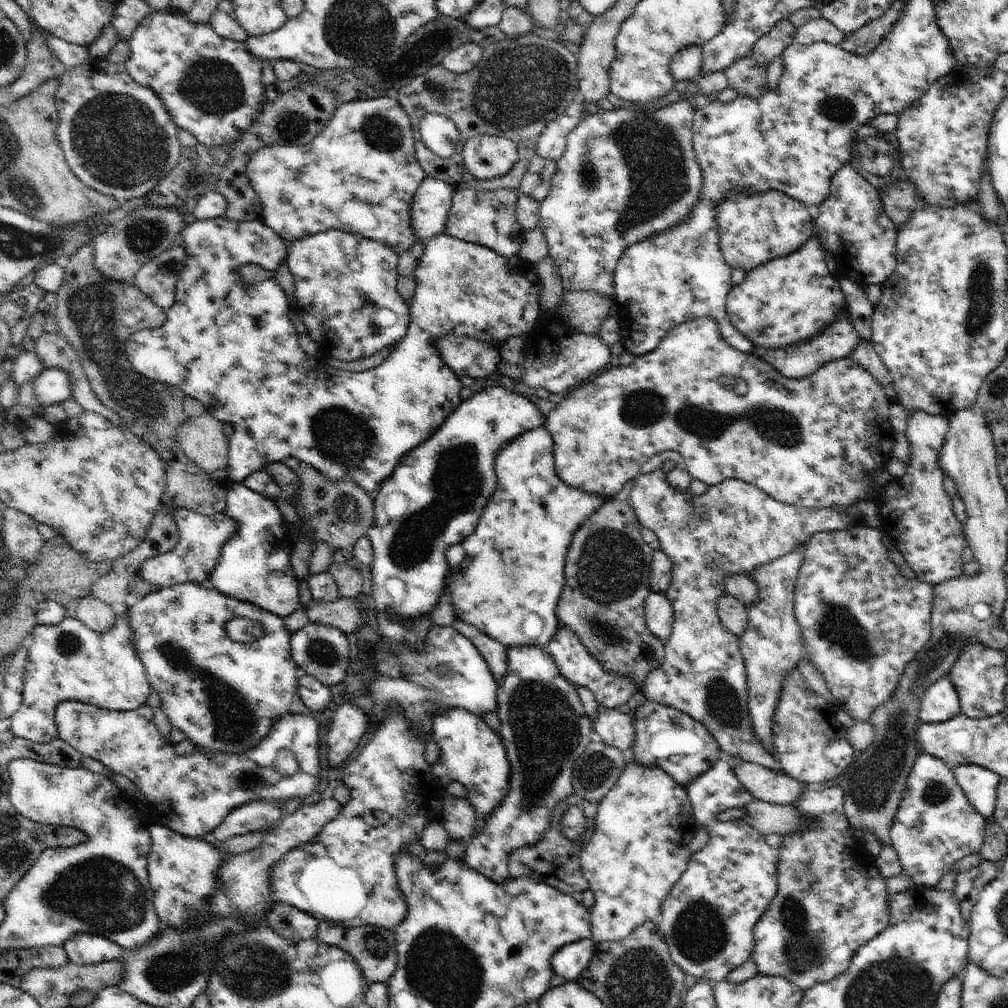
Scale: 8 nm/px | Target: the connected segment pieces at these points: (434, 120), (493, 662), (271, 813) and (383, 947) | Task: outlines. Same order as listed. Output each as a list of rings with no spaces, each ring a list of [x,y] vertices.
[[[428,113],[419,122],[419,131],[426,147],[441,158],[455,155],[455,148],[462,135],[449,118],[438,113]]]
[[[458,618],[453,621],[451,626],[462,634],[462,636],[472,641],[472,644],[476,646],[478,652],[480,652],[484,660],[486,660],[496,682],[498,682],[499,685],[502,684],[502,682],[504,682],[504,676],[506,676],[506,672],[508,672],[508,665],[506,664],[506,660],[508,660],[506,656],[507,648],[504,644],[500,644],[497,640],[486,636],[484,632],[480,632],[480,630],[472,624],[466,624],[466,622],[462,622],[462,620]]]
[[[256,800],[240,804],[232,812],[228,812],[228,816],[220,826],[212,830],[212,836],[219,844],[234,836],[266,830],[283,818],[283,808],[284,802],[272,802],[272,800]]]
[[[364,925],[345,929],[344,942],[339,947],[356,960],[362,974],[370,983],[387,983],[397,968],[398,957],[395,944],[393,931],[376,925]]]

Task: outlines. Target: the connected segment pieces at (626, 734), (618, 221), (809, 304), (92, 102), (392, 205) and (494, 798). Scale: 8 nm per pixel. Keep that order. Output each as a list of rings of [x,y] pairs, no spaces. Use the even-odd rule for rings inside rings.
[[[599,704],[598,714],[593,723],[593,732],[594,738],[624,751],[635,742],[636,723],[628,714]]]
[[[685,96],[650,114],[644,113],[642,109],[639,109],[638,114],[638,112],[631,108],[599,110],[595,115],[587,116],[567,136],[566,150],[557,160],[557,168],[551,180],[552,188],[546,200],[540,204],[537,226],[546,237],[549,246],[549,256],[554,260],[557,267],[557,273],[561,278],[564,292],[596,292],[598,296],[614,299],[614,271],[620,257],[624,254],[624,250],[640,242],[640,240],[646,240],[648,236],[652,236],[656,232],[664,232],[668,228],[674,228],[676,224],[684,222],[690,216],[692,208],[700,202],[703,180],[702,170],[700,170],[700,166],[696,162],[696,155],[693,149],[693,118],[695,114],[696,110],[694,110]]]
[[[814,233],[802,248],[798,248],[790,256],[769,260],[766,264],[747,271],[744,280],[733,285],[726,298],[728,318],[734,328],[742,332],[754,346],[774,349],[784,348],[802,340],[812,340],[812,336],[824,332],[830,324],[834,324],[838,320],[836,314],[842,312],[846,304],[846,298],[835,274],[828,271],[825,255],[826,252]]]
[[[92,58],[88,63],[67,68],[64,74],[59,78],[59,88],[56,91],[55,97],[56,108],[58,109],[59,114],[59,125],[57,130],[58,142],[62,147],[65,160],[72,169],[72,172],[74,172],[86,186],[97,190],[103,195],[108,195],[116,200],[125,202],[130,199],[140,198],[147,192],[150,192],[152,188],[154,188],[165,176],[168,176],[171,170],[176,166],[181,152],[181,146],[178,141],[178,132],[180,132],[180,128],[172,122],[173,118],[168,114],[168,109],[164,106],[164,103],[160,98],[156,96],[156,93],[153,90],[150,90],[150,88],[138,84],[136,80],[128,74],[125,65],[115,65],[114,63],[108,62],[108,60]]]
[[[395,97],[353,100],[339,105],[326,128],[305,145],[289,143],[257,150],[247,166],[248,178],[263,204],[263,220],[289,246],[304,236],[343,230],[388,244],[397,255],[409,252],[420,238],[412,232],[412,198],[427,175],[414,150],[411,118]]]
[[[448,708],[434,714],[432,735],[440,753],[438,760],[431,765],[432,776],[445,787],[450,782],[465,786],[466,798],[474,807],[478,822],[483,821],[506,798],[512,776],[507,750],[500,735],[490,729],[484,719],[460,708]]]

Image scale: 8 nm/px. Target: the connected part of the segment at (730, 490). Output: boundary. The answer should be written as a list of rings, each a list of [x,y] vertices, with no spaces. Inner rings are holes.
[[[661,470],[636,477],[628,502],[630,508],[636,512],[642,527],[649,528],[658,536],[659,550],[662,550],[673,564],[672,584],[665,594],[672,603],[674,611],[672,634],[664,643],[664,662],[644,678],[639,691],[650,702],[680,710],[703,724],[720,745],[725,758],[736,758],[759,764],[772,772],[774,770],[782,772],[777,756],[764,750],[764,744],[760,744],[760,740],[756,740],[754,736],[747,702],[746,667],[739,640],[718,618],[718,602],[724,594],[727,594],[724,578],[734,572],[748,575],[748,572],[806,545],[809,538],[817,532],[848,530],[857,525],[867,526],[862,506],[856,504],[846,510],[834,510],[834,508],[816,510],[784,504],[768,496],[758,486],[740,479],[726,479],[697,496],[690,494],[690,491],[674,490],[666,482],[666,473]]]

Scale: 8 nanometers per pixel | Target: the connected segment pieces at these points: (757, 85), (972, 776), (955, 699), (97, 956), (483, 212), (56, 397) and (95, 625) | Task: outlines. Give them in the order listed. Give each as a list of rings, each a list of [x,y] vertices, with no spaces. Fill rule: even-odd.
[[[742,58],[736,60],[730,68],[723,70],[728,76],[730,87],[739,96],[750,96],[750,98],[760,98],[768,87],[767,66],[762,66],[754,58]]]
[[[955,765],[953,772],[970,804],[986,820],[992,819],[1001,776],[978,765]]]
[[[948,676],[936,680],[920,700],[918,718],[922,723],[938,724],[961,713],[959,696]]]
[[[78,933],[63,944],[69,961],[76,966],[90,966],[121,959],[122,947],[104,936]]]
[[[464,189],[455,192],[443,233],[466,242],[481,244],[506,258],[516,256],[524,242],[524,230],[518,222],[516,202],[518,196],[512,189]]]
[[[47,367],[34,379],[34,394],[42,406],[62,405],[72,398],[72,382],[68,372],[60,368]]]
[[[92,594],[80,600],[76,616],[94,632],[108,632],[116,620],[112,606],[94,598]]]

